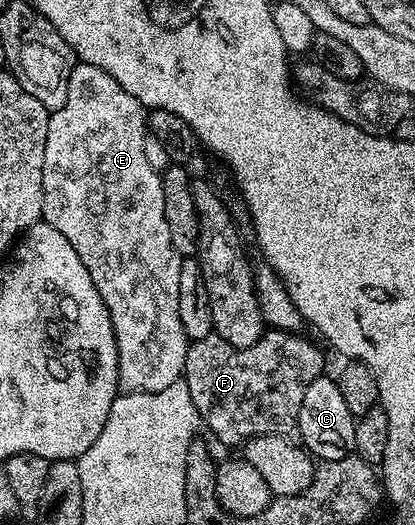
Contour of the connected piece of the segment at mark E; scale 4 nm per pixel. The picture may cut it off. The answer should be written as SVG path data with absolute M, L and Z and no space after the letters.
M77 62L70 73L70 89L66 93L66 105L62 109L51 112L48 116L46 129L46 157L42 161L42 219L43 222L54 225L70 245L74 245L74 253L82 257L82 265L86 265L86 273L90 273L90 281L98 289L106 309L110 313L110 321L114 325L114 337L118 345L118 373L120 387L125 392L161 391L170 385L181 382L186 353L190 340L186 329L182 329L182 317L178 313L178 273L180 272L181 256L174 249L174 241L170 241L170 225L166 225L166 201L162 197L161 172L155 171L146 157L146 108L139 103L110 73L98 69L98 65L86 65Z

